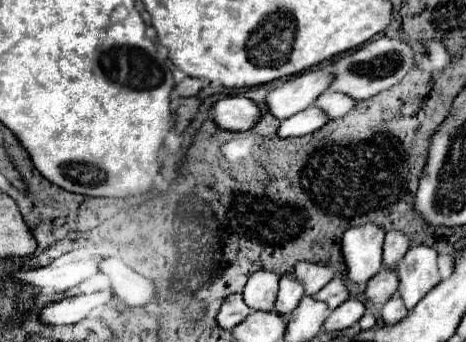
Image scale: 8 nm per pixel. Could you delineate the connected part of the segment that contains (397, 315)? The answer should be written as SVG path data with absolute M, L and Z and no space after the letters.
M395 294L385 308L381 308L381 318L385 324L397 324L399 320L403 320L407 316L407 308L403 306L403 300L399 294Z

